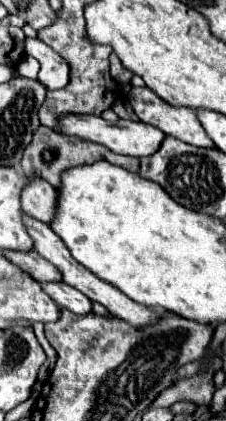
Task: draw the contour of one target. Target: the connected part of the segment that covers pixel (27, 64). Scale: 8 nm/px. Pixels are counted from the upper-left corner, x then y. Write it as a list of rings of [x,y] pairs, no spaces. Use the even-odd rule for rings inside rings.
[[[24,57],[24,59],[18,63],[18,73],[20,73],[22,77],[28,77],[28,79],[36,79],[38,69],[40,69],[40,65],[38,65],[38,61],[36,61],[34,57]]]

